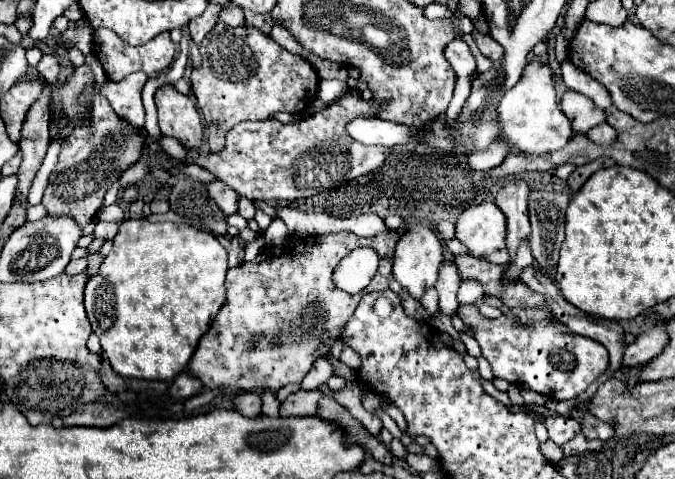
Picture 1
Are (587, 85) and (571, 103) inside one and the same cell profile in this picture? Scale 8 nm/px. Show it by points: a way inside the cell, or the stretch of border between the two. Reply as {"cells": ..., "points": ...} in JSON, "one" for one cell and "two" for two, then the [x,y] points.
{"cells":"two","points":[[568,89],[586,95],[586,97],[592,99],[592,101],[595,103],[595,106],[598,106],[605,112]]}

